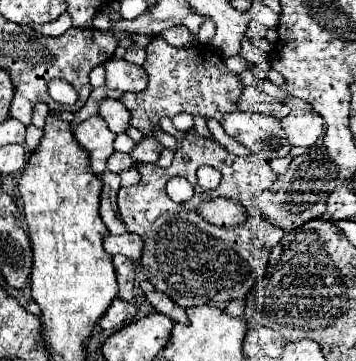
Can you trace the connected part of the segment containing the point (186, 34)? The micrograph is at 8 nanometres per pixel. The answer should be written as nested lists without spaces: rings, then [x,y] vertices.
[[[184,26],[166,28],[160,36],[162,36],[170,46],[176,46],[176,48],[184,48],[184,46],[190,46],[190,44],[194,42],[194,36],[192,36],[190,30],[186,30]]]

